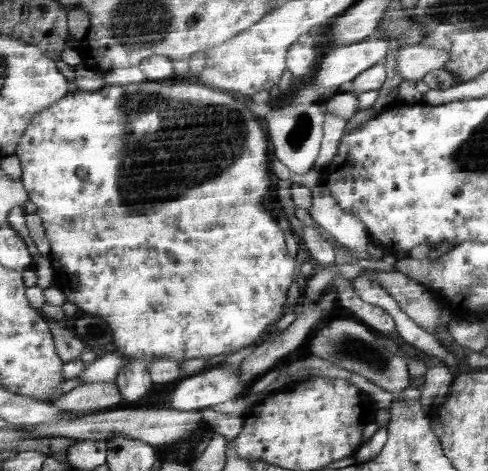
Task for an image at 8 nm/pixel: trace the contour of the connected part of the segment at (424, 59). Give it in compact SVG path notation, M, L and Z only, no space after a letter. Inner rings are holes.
M422 41L400 48L396 58L396 68L401 72L403 80L415 82L423 80L434 69L442 69L449 59L449 54Z

